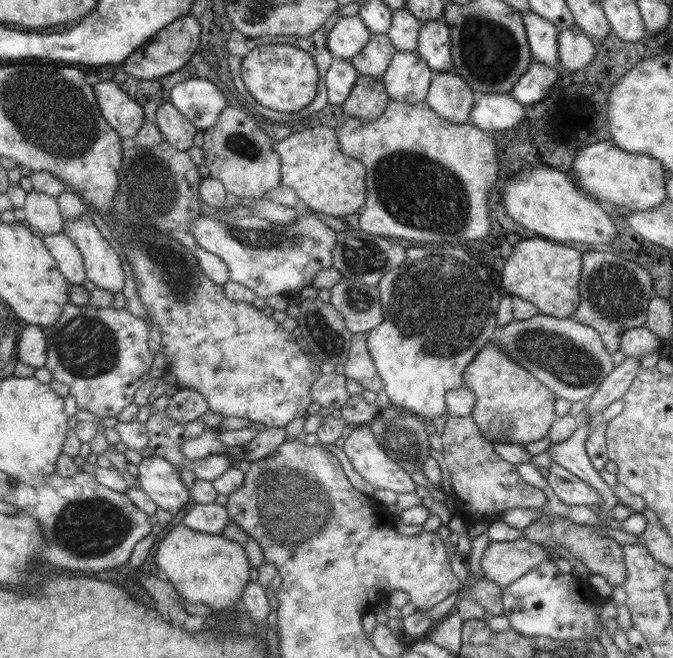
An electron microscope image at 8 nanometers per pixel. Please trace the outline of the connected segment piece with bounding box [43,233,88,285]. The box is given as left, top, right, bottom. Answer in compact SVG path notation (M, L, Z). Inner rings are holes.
M66 234L46 235L43 238L43 242L48 252L58 262L58 270L64 274L64 278L71 285L81 285L88 279L82 254Z

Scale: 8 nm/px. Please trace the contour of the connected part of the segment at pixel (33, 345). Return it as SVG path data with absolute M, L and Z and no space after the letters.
M27 324L17 342L19 362L32 366L35 370L47 362L48 343L40 325Z

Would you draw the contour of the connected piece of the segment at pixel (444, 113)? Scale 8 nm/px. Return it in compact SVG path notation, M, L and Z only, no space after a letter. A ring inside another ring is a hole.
M448 69L435 74L426 102L441 118L453 124L466 124L477 97L456 70Z

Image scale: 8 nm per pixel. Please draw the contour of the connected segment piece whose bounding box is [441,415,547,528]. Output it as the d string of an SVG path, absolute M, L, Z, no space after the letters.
M449 415L441 438L444 460L450 476L452 476L452 486L455 490L453 495L457 508L455 516L462 518L468 528L478 524L478 522L492 523L499 519L500 512L510 510L510 508L530 508L530 510L538 510L538 512L544 508L547 500L545 492L526 483L518 474L516 464L502 459L500 454L494 451L493 443L482 436L482 432L472 416Z

